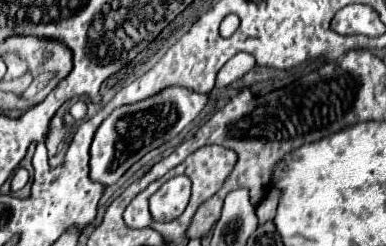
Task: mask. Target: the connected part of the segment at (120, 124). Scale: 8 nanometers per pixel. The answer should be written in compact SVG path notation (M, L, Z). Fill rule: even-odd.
M166 87L160 93L118 107L102 121L98 127L92 147L90 147L90 177L92 181L112 185L116 183L136 161L140 161L148 151L160 147L164 141L174 139L208 103L206 95L200 95L186 87ZM166 135L166 139L164 139Z

